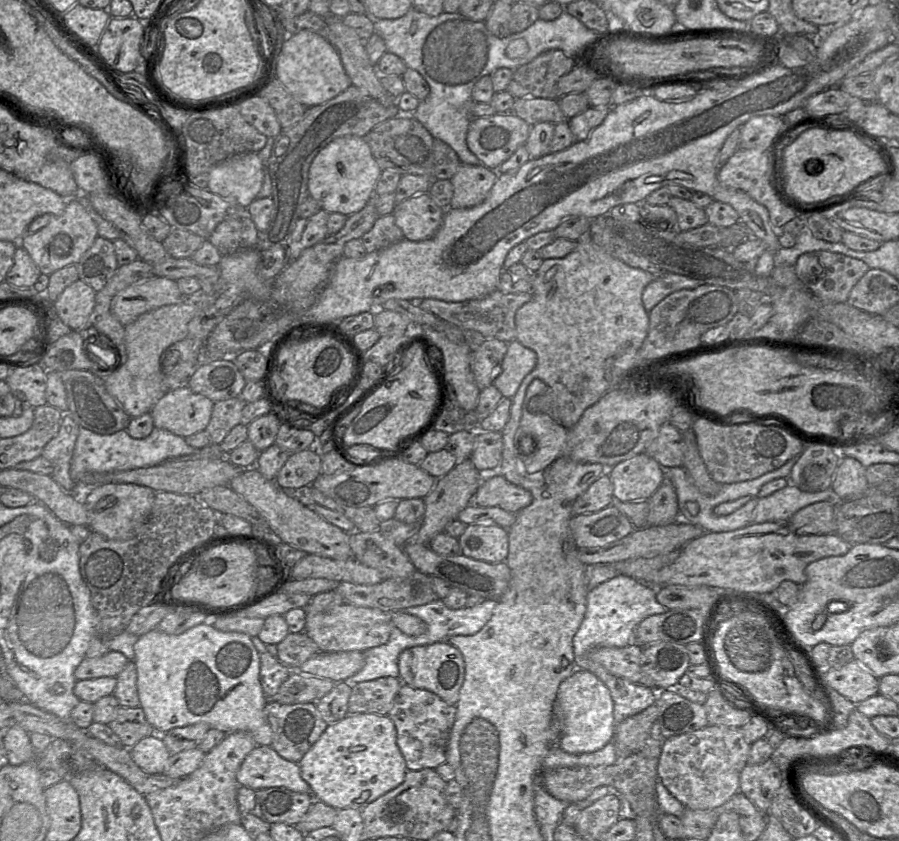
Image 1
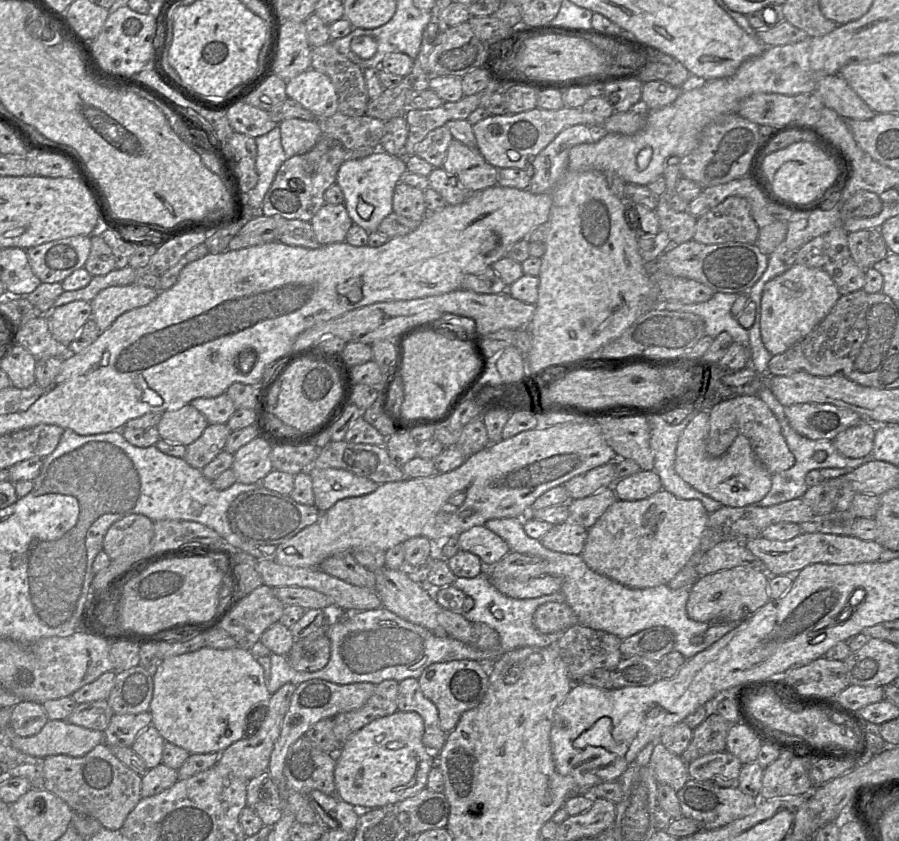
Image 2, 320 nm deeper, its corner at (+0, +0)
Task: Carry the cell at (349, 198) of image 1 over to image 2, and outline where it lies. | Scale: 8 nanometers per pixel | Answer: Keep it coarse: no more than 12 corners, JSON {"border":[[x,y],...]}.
{"border":[[378,149],[341,164],[352,222],[376,232],[393,212],[406,157]]}

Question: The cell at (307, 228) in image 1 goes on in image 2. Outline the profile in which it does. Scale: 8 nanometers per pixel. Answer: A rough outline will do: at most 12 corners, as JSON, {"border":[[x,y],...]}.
{"border":[[324,204],[310,224],[320,245],[345,241],[344,204]]}

